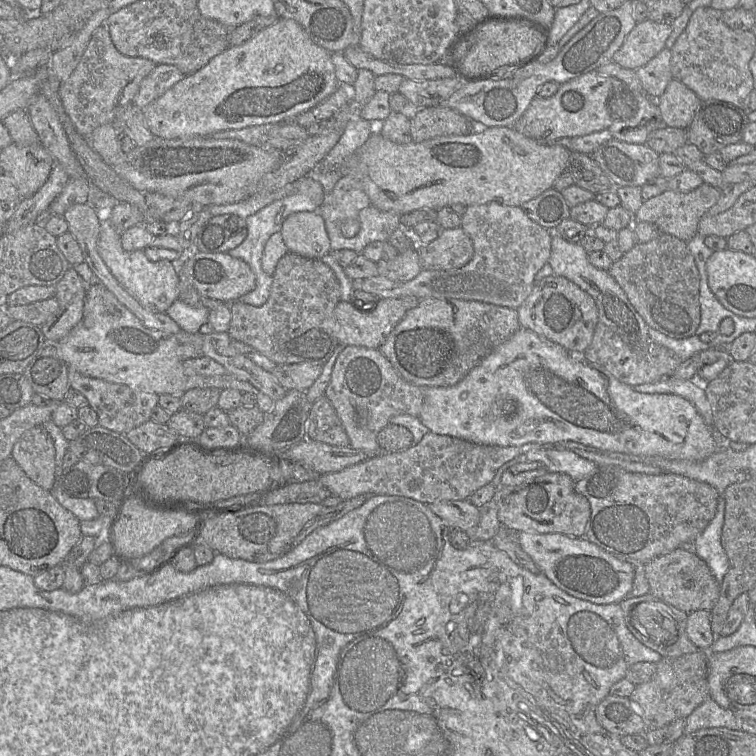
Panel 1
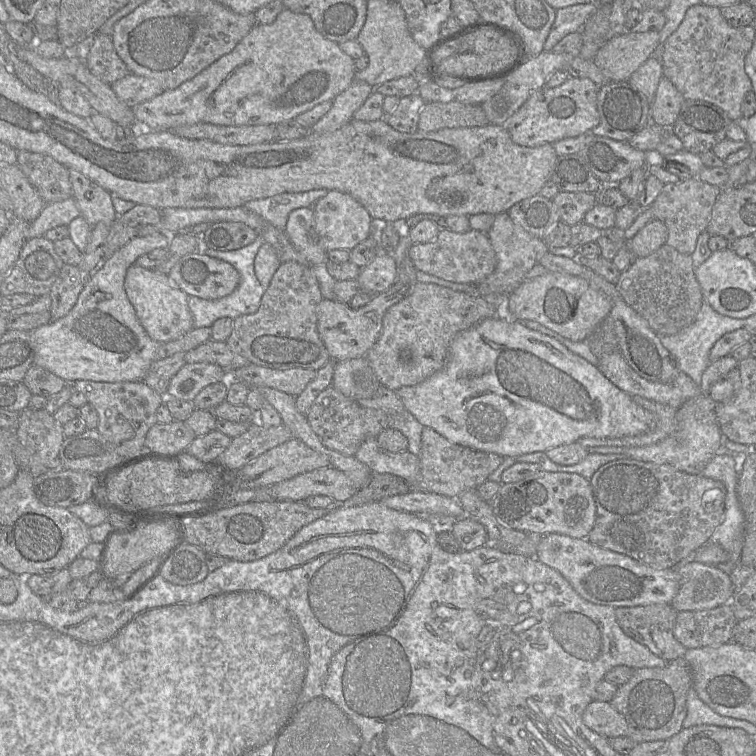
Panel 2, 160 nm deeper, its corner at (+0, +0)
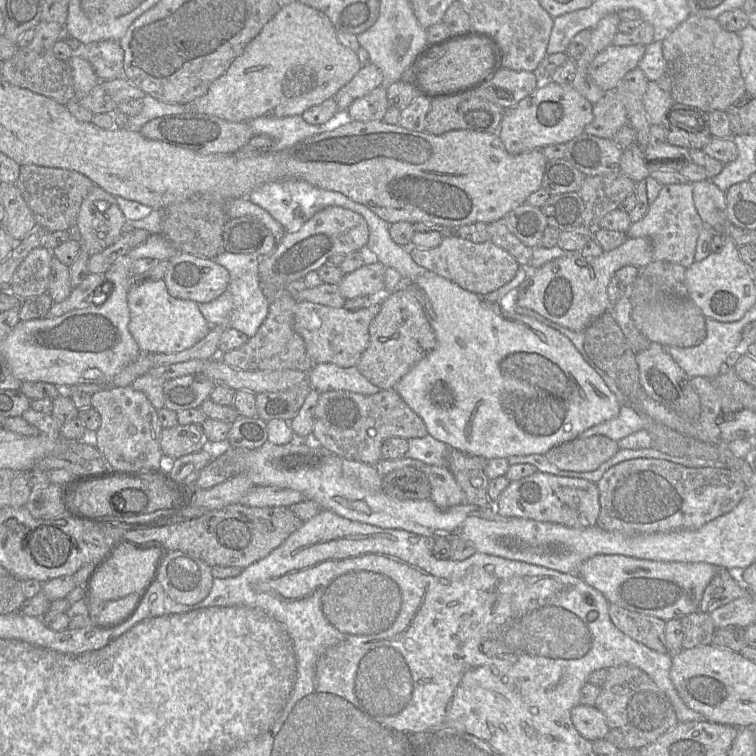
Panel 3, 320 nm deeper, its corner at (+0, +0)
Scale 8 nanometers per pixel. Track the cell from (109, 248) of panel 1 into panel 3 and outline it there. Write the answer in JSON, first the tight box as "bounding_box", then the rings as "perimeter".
{"bounding_box":[128,280,211,353],"perimeter":[[[164,280],[143,283],[128,292],[130,322],[128,329],[142,353],[175,353],[199,342],[211,326],[201,314],[198,303],[172,297]]]}

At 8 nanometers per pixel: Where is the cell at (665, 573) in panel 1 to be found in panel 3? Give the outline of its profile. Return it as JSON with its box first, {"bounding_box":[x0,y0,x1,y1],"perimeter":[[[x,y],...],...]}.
{"bounding_box":[699,568,750,613],"perimeter":[[[718,568],[704,590],[699,610],[703,613],[711,613],[717,608],[750,592],[745,586],[739,585],[726,568]]]}

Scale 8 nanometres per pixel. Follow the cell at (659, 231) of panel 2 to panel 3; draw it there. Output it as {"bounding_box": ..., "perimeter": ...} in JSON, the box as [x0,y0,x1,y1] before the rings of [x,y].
{"bounding_box":[517,237,653,332],"perimeter":[[[646,237],[627,238],[619,247],[604,251],[598,257],[582,257],[579,253],[566,253],[565,256],[551,260],[540,268],[529,272],[528,277],[517,287],[517,306],[528,308],[546,319],[574,332],[582,332],[597,318],[610,310],[607,286],[618,269],[634,266],[638,269],[653,261],[653,249]]]}

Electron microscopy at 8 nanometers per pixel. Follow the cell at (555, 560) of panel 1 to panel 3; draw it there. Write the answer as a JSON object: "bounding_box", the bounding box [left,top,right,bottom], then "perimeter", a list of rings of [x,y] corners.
{"bounding_box":[577,555,718,622],"perimeter":[[[595,555],[584,561],[577,574],[600,591],[609,603],[665,622],[697,612],[703,593],[718,567],[706,562],[662,562],[624,555]]]}

